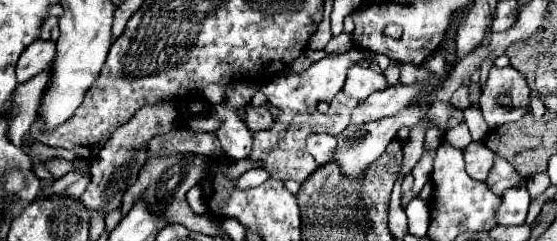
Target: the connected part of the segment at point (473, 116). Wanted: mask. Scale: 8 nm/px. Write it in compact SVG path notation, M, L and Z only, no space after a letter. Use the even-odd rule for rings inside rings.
M478 107L466 109L464 111L464 121L466 121L466 125L468 125L470 133L472 133L472 139L474 141L482 141L484 135L486 135L486 131L488 131L488 125L486 125L480 109Z

